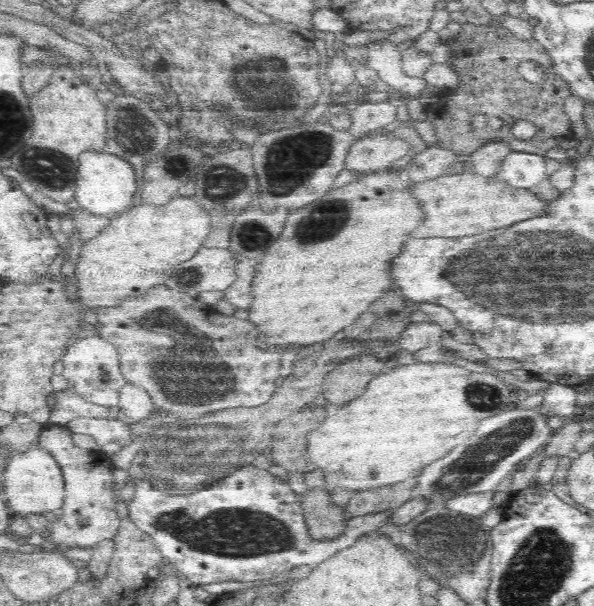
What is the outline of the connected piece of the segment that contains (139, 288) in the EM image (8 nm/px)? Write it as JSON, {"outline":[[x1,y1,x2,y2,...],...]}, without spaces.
{"outline":[[174,197,170,203,166,203,166,205,162,205,162,207,158,207,158,205,138,205,138,207,134,207,134,209,128,209,126,213,122,213,122,215,118,215,116,219,112,219,112,223,98,235,98,237,94,237,94,239,90,239,84,247,82,247,82,255,80,255,80,261,76,265,75,277,77,279,77,299,81,301,82,304,86,305,88,309,97,309,97,308,105,308,105,307,114,307,122,304,122,300,124,298,129,298,132,296,141,296,146,293,150,288,154,286,160,286,165,282,165,279,170,277,173,272,172,267,174,265,178,265,178,263,184,263,184,261,188,261,188,259,192,259,194,255,198,253,200,247,203,246,204,239,210,236,210,215,196,203,196,201,192,201,190,197]]}

